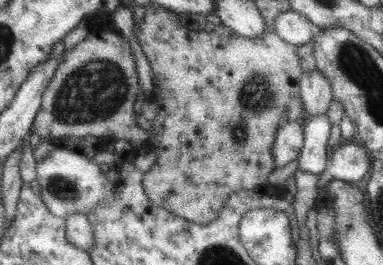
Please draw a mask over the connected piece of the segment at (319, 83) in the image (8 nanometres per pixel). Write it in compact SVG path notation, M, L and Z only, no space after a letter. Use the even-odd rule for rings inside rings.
M315 69L305 72L299 85L303 109L312 116L326 115L334 100L329 81Z

